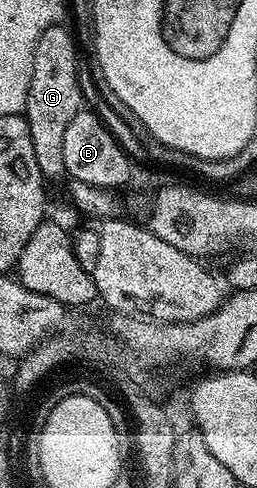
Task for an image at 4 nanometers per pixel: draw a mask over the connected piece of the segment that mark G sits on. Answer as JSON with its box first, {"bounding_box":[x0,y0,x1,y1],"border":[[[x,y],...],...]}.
{"bounding_box":[24,26,84,180],"border":[[[49,26],[40,36],[40,40],[36,40],[36,52],[32,60],[32,84],[28,84],[28,100],[24,111],[28,132],[32,132],[36,164],[40,164],[40,172],[50,180],[66,174],[64,132],[68,129],[72,116],[76,116],[76,112],[84,106],[80,84],[77,82],[80,57],[74,47],[76,38],[64,26]]]}

